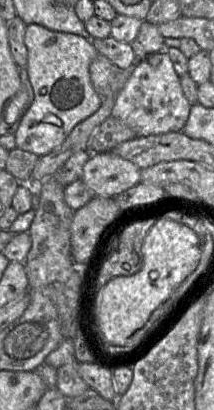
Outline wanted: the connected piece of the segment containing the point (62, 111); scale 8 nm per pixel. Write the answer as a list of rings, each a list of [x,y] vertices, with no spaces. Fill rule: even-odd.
[[[38,24],[26,26],[24,42],[28,53],[26,69],[33,88],[34,99],[16,131],[16,147],[41,157],[59,147],[78,123],[100,108],[102,99],[92,85],[89,72],[91,62],[99,53],[92,41],[88,39],[72,33],[52,31]]]

